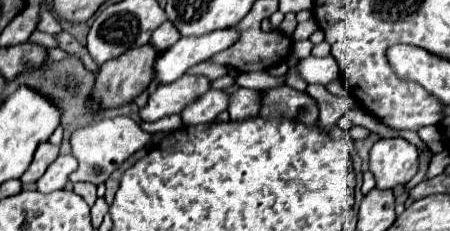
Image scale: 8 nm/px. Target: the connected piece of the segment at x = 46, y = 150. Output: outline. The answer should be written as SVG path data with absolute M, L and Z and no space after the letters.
M40 143L40 147L38 147L36 153L34 153L32 165L28 167L28 171L26 171L20 179L22 179L26 185L36 183L36 181L46 173L46 169L52 165L52 161L58 157L58 151L60 151L58 145L52 145L52 143Z

